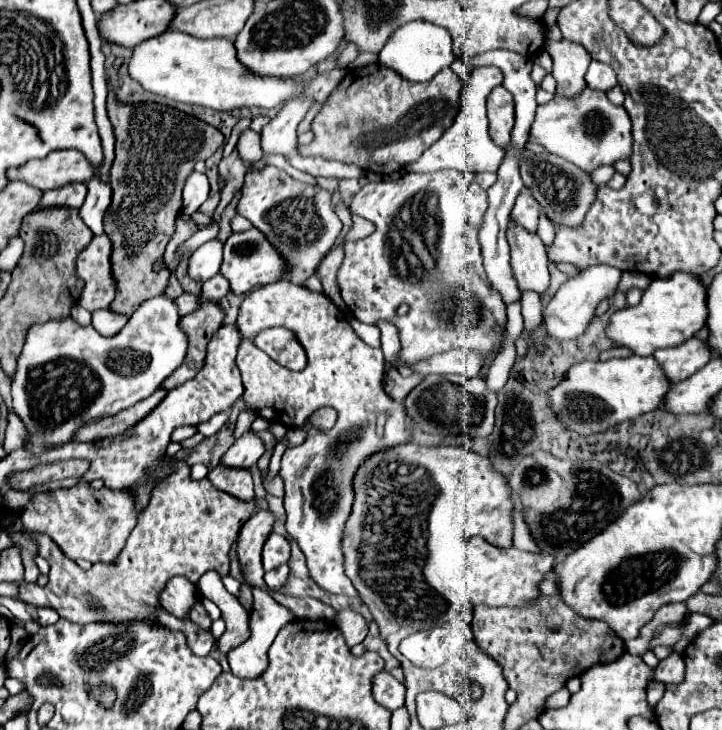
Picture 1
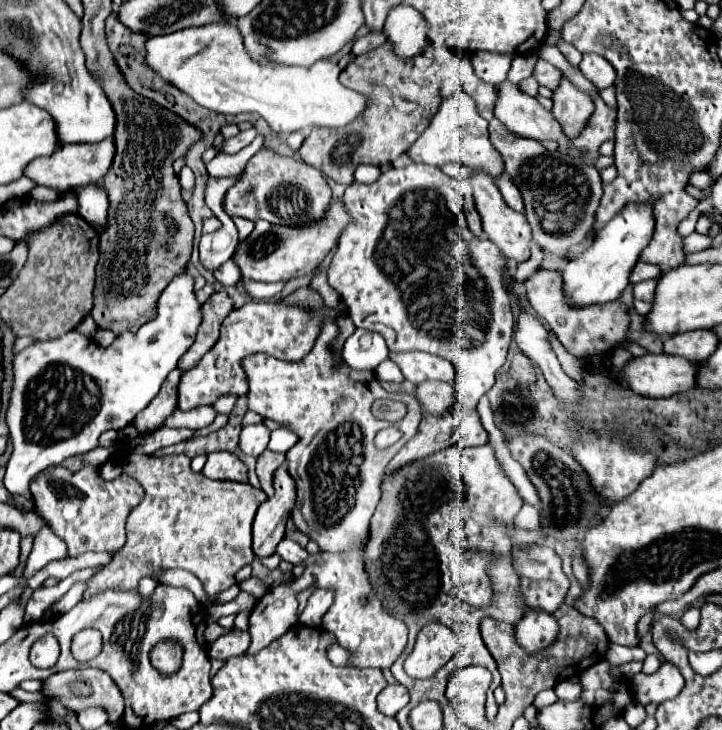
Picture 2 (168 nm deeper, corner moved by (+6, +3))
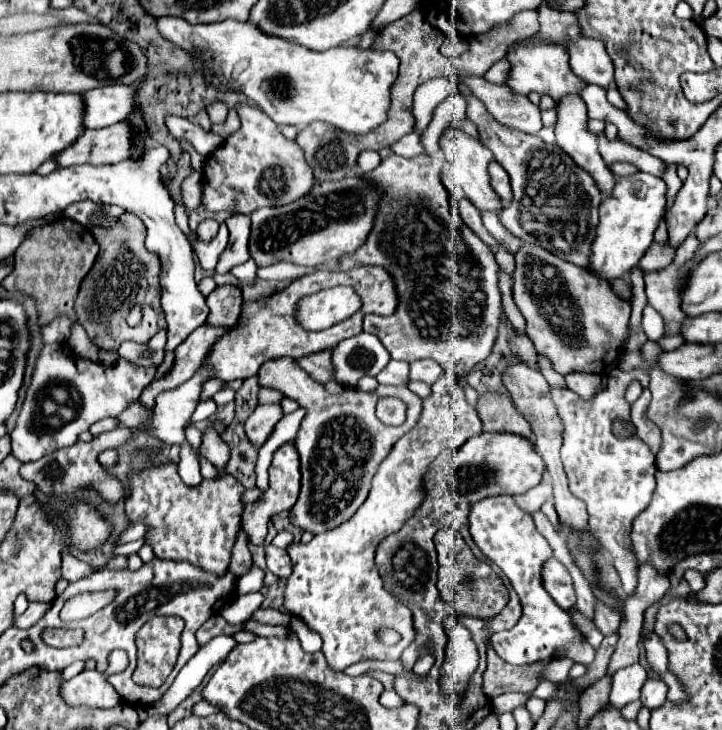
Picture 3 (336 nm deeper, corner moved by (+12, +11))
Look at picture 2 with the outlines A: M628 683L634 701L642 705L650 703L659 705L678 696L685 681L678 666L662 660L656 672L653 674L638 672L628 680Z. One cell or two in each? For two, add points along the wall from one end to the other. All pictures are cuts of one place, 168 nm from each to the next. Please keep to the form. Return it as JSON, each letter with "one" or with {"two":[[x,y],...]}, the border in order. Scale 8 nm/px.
{"A":"one"}

